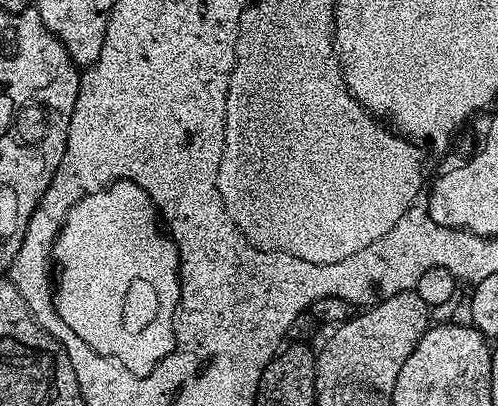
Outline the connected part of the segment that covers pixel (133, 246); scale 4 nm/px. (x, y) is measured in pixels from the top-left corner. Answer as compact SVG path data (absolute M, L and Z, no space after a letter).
M117 180L110 184L108 188L102 188L100 192L94 192L85 198L81 198L81 202L77 202L73 206L73 210L69 210L63 228L59 232L59 237L55 239L53 260L57 265L57 279L53 284L55 309L61 320L65 322L65 326L69 326L69 330L73 330L73 334L77 334L77 338L84 340L85 346L89 346L97 354L109 357L120 366L126 365L131 370L138 369L135 367L138 366L139 360L162 362L168 352L175 349L175 326L174 323L168 321L172 319L177 307L176 301L179 298L179 277L177 275L179 252L175 249L175 241L171 239L170 235L165 234L161 227L161 217L155 203L149 198L149 194L145 190L141 190L141 186L137 186L131 180Z

